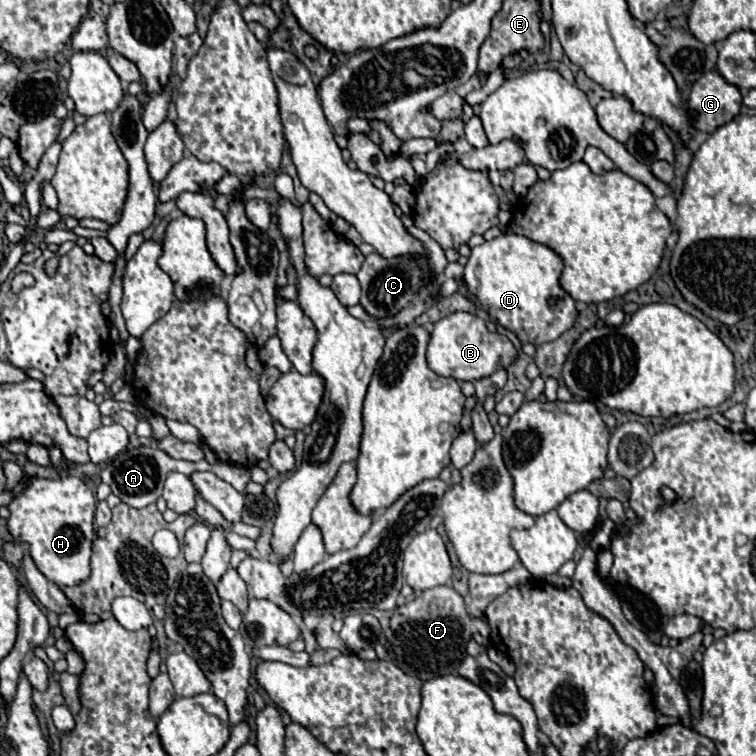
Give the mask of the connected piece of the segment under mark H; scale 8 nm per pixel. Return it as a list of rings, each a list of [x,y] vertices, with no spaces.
[[[32,476],[22,494],[8,504],[8,530],[14,540],[30,546],[36,568],[58,586],[72,586],[90,574],[90,546],[94,540],[94,492],[82,478],[38,478]]]

